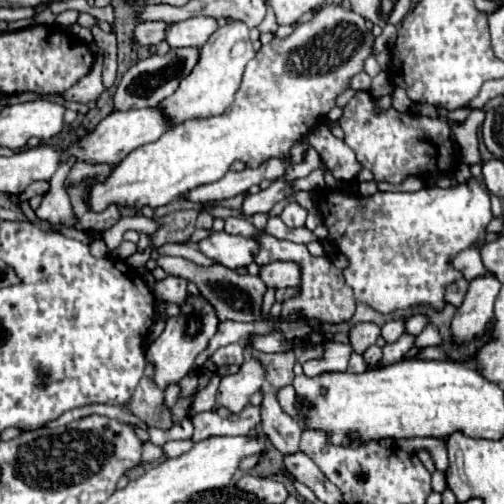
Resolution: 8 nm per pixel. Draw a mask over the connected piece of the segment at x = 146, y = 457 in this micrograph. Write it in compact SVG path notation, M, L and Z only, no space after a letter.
M146 442L146 444L144 444L140 464L146 464L146 462L156 462L156 460L162 460L162 458L164 458L164 454L162 454L162 448L160 448L160 446L154 446L152 442Z

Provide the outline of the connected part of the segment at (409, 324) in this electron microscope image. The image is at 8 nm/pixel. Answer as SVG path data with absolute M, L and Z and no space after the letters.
M414 314L414 316L410 316L408 320L406 320L406 332L408 334L420 334L424 328L426 328L426 324L428 324L428 316L424 316L424 314Z

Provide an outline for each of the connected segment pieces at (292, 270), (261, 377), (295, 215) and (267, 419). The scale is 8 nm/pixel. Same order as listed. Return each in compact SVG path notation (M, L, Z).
M272 262L262 266L260 278L266 282L266 286L272 288L288 288L298 286L302 276L302 268L296 262Z
M248 358L240 370L232 376L224 376L220 382L220 392L216 394L216 408L226 406L230 412L240 412L250 396L260 390L266 380L266 368L260 360Z
M290 202L290 204L286 204L286 208L282 210L280 218L282 218L282 222L284 222L286 226L290 226L290 228L304 226L304 222L306 222L306 208L302 208L302 206L296 204L296 202Z
M264 394L262 400L262 432L282 454L296 454L302 426L282 412L274 394Z

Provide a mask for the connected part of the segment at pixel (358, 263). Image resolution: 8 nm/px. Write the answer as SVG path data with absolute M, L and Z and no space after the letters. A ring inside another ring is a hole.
M470 178L462 184L456 184L452 188L422 188L418 192L376 192L374 196L368 196L368 198L350 198L346 194L338 194L338 192L332 192L328 188L324 190L318 190L316 192L316 200L318 200L318 208L324 216L324 224L328 226L330 230L330 240L336 242L336 246L340 248L340 252L350 260L350 266L344 270L344 278L346 278L346 284L354 290L354 298L356 302L364 302L368 306L372 306L374 310L378 312L392 312L392 310L398 310L398 308L408 308L408 306L416 306L416 304L430 304L434 306L436 310L440 310L446 302L444 302L444 288L454 282L456 278L460 278L462 274L458 270L452 268L450 260L460 252L464 250L466 246L470 246L472 242L476 240L482 240L486 236L484 228L486 224L492 220L492 212L490 212L490 196L488 196L488 190L486 190L486 184L482 182L482 178Z

